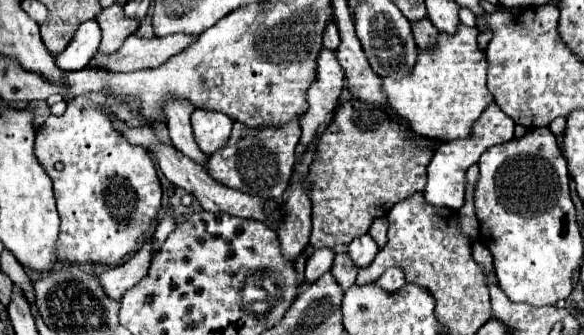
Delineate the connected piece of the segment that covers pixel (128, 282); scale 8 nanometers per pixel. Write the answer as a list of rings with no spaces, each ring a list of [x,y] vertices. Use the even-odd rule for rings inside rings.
[[[148,239],[136,253],[134,257],[130,257],[126,263],[118,265],[118,267],[112,267],[108,271],[104,271],[98,279],[106,291],[106,295],[110,295],[110,299],[122,299],[122,295],[134,287],[142,277],[146,277],[148,273],[148,267],[150,267],[150,261],[152,261],[152,253],[154,253],[154,247],[152,247],[154,239]]]

